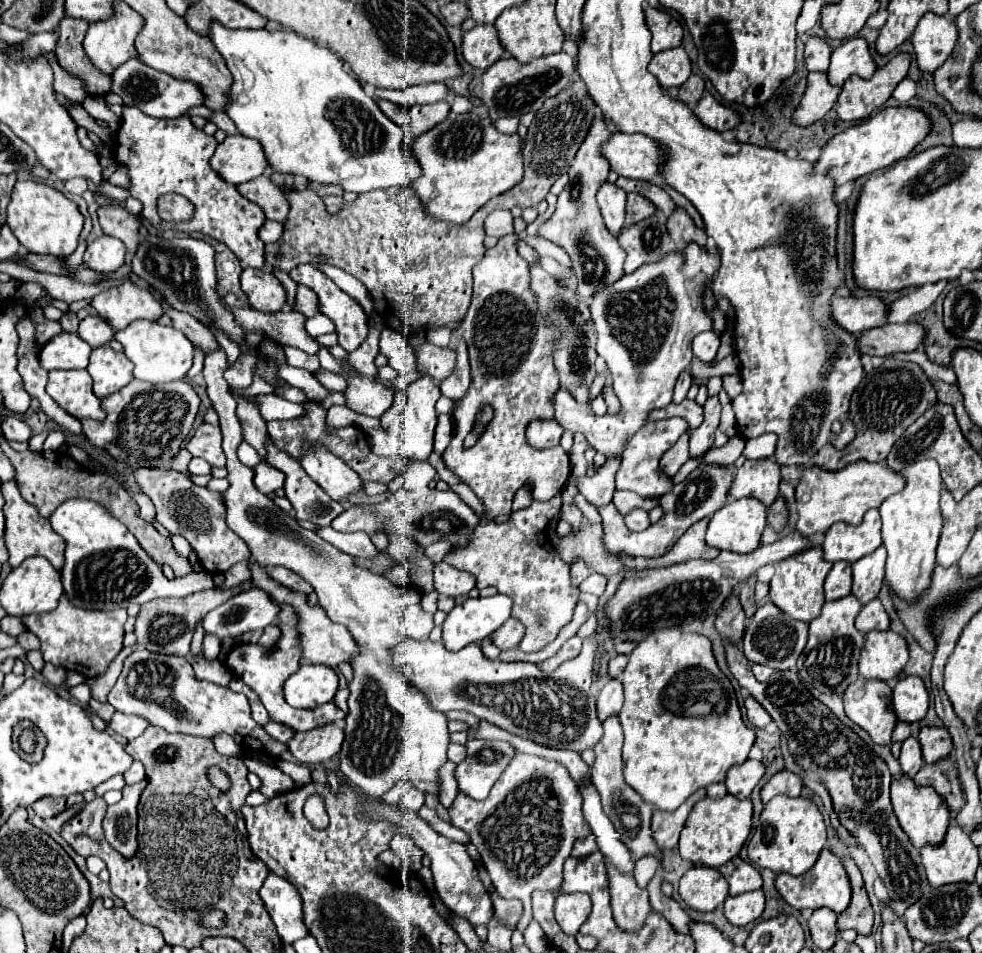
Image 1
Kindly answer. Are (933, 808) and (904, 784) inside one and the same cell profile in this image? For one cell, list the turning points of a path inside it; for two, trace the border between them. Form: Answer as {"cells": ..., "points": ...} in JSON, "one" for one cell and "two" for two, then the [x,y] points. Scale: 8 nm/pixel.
{"cells":"one","points":[[915,800]]}

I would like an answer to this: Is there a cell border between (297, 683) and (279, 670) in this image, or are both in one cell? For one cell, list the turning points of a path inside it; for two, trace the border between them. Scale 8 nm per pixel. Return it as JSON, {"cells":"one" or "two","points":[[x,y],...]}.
{"cells":"two","points":[[302,662],[299,670],[285,681],[283,687],[285,701],[291,707],[300,710],[313,710],[334,701]]}

